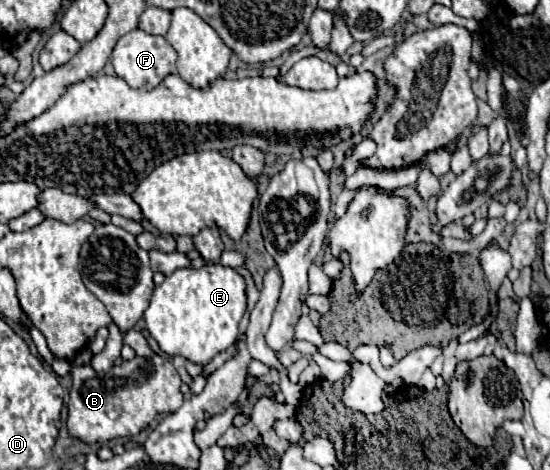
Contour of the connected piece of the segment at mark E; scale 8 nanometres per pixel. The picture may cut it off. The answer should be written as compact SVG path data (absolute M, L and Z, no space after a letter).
M204 265L200 269L178 269L154 289L144 313L146 327L162 351L170 357L180 355L196 365L208 365L218 353L236 343L238 323L246 313L246 281L230 267Z

